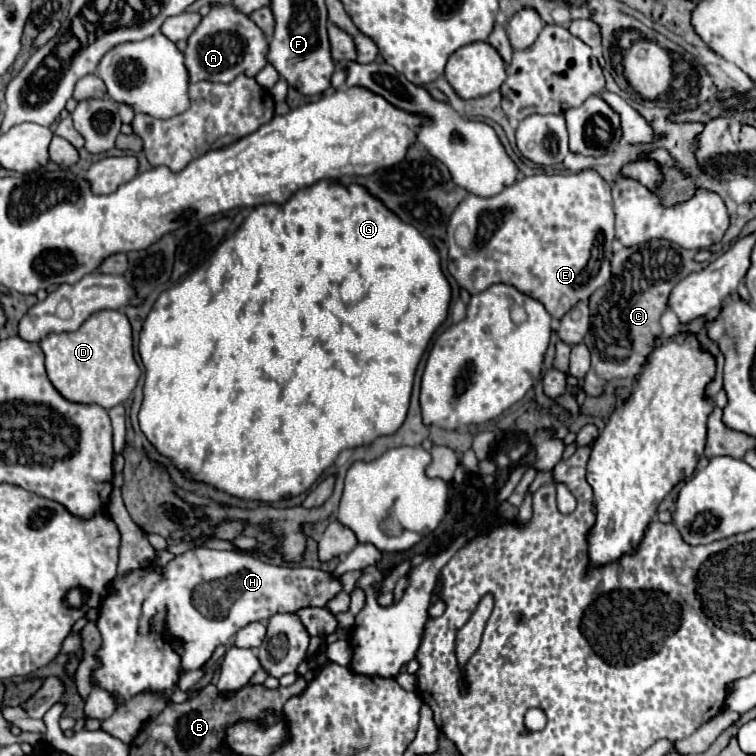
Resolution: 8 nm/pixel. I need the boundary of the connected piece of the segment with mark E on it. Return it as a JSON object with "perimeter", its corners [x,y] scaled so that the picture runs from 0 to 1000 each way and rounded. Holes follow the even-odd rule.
{"perimeter":[[[774,224],[755,231],[702,231],[679,242],[676,247],[668,247],[663,255],[647,263],[620,258],[602,274],[591,298],[591,356],[623,390],[631,390],[655,374],[671,374],[718,401],[731,422],[742,422],[761,401],[776,398],[792,380],[806,372],[808,358],[803,335],[808,335],[813,316],[811,292],[813,284],[808,274],[808,247],[787,224]],[[604,298],[615,298],[626,311],[620,327],[604,324]]]}

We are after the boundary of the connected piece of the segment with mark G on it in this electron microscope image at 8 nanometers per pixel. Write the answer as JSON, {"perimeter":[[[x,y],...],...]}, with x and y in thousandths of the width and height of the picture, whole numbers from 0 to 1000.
{"perimeter":[[[422,239],[401,253],[393,253],[380,266],[380,316],[374,313],[374,303],[377,295],[372,271],[337,274],[321,292],[321,300],[308,313],[295,319],[274,348],[247,364],[242,374],[210,390],[189,427],[184,448],[184,467],[192,483],[184,565],[194,583],[213,602],[224,604],[247,634],[282,642],[306,657],[348,665],[364,665],[374,657],[393,657],[403,652],[425,631],[425,626],[440,615],[454,594],[485,591],[493,581],[520,575],[533,562],[541,541],[549,499],[546,493],[565,462],[565,454],[570,451],[567,443],[573,443],[591,422],[597,398],[597,380],[583,358],[578,327],[549,300],[533,295],[522,282],[512,279],[501,263],[491,263],[491,258],[470,242],[451,245],[446,239]]]}

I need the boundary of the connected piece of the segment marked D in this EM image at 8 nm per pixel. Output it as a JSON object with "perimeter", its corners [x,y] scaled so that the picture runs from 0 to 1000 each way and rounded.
{"perimeter":[[[128,411],[97,440],[65,440],[52,451],[70,512],[91,530],[147,541],[179,515],[187,488],[176,475],[173,430],[160,411]]]}

